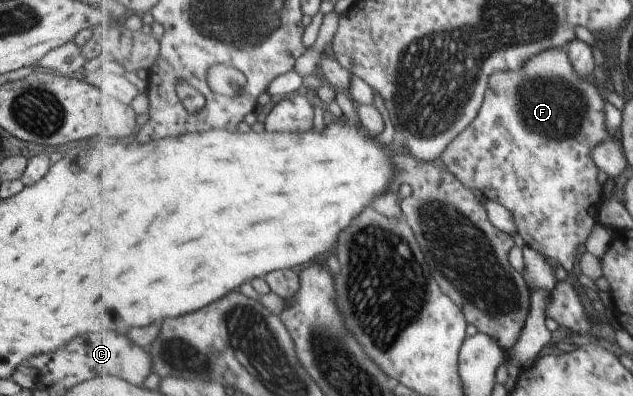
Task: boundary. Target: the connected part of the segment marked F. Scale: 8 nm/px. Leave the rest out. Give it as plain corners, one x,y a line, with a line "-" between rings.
568,47
546,50
529,61
521,70
498,71
498,75
490,79
486,103
477,118
446,147
440,161
467,188
480,189
488,200
500,202
509,209
526,245
557,260
567,271
568,277
559,281
552,293
547,315
575,333
586,333
596,325
592,324
582,297
574,287
580,279
574,278
572,267
578,271
578,263
586,253
586,243
590,243
590,235
602,215
602,183
598,181
599,167
593,151
596,146
617,139
617,136
608,133
604,119
605,101
599,85
575,70

